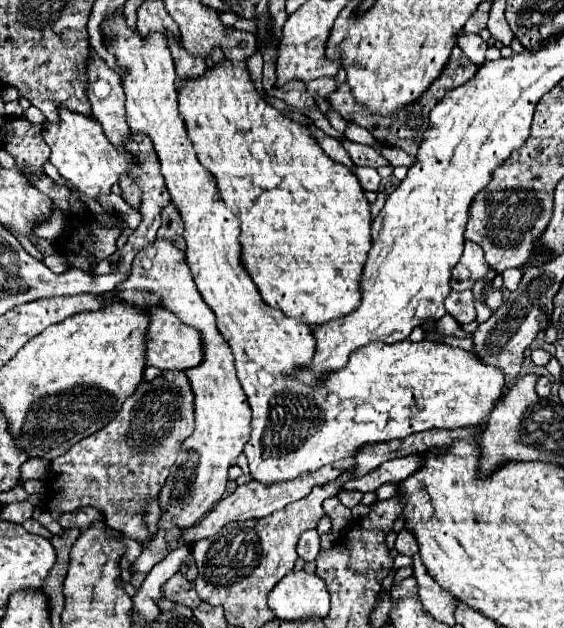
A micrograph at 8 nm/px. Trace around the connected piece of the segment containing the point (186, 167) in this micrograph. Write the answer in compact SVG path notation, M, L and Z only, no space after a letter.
M114 17L104 23L104 43L110 49L110 53L116 55L118 63L122 63L128 69L128 75L122 77L122 87L126 93L126 121L132 133L148 135L154 143L154 151L162 163L162 177L166 179L172 203L184 221L182 237L186 241L186 261L194 275L194 283L202 293L202 299L214 311L218 331L224 335L234 353L238 379L252 407L252 431L244 447L252 479L266 485L290 481L306 471L316 471L326 463L352 457L356 449L366 443L402 439L406 435L434 427L436 429L456 429L468 425L482 427L490 411L504 395L506 387L504 373L500 367L486 365L482 359L478 359L476 353L446 343L436 341L414 343L410 339L398 343L374 341L354 351L344 369L332 371L318 385L304 385L294 379L294 371L310 363L314 355L316 343L312 329L298 319L286 317L280 309L274 309L268 303L264 303L258 287L252 283L246 267L242 265L240 255L242 251L238 243L240 235L238 217L228 207L224 207L224 201L216 187L216 179L210 175L210 171L206 171L200 165L178 109L176 73L166 35L150 35L150 39L142 39L138 37L138 31L128 29L124 17Z

